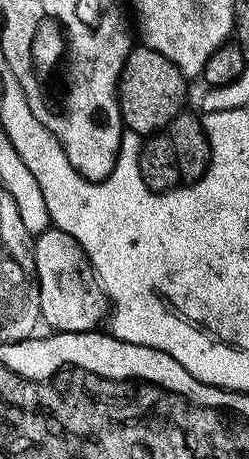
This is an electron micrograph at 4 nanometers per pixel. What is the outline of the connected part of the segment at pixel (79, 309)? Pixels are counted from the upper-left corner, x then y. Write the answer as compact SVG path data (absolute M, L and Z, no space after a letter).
M53 226L37 235L33 246L41 321L55 333L76 334L78 331L96 330L103 318L105 321L110 303L95 275L89 271L81 246L68 233Z

